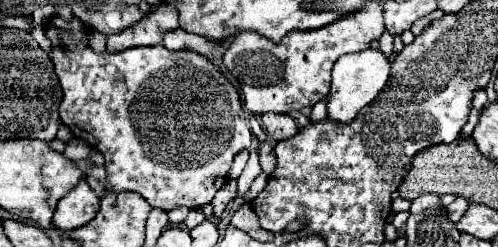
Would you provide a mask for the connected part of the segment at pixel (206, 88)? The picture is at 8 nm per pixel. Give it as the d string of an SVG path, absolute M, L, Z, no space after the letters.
M52 17L46 25L46 35L50 33L50 27L58 31L60 37L60 47L54 47L54 51L50 53L50 59L54 61L56 67L56 75L60 79L62 85L62 93L64 99L60 103L60 119L64 125L70 127L74 137L84 139L88 145L96 147L102 155L104 155L104 167L106 167L106 191L114 191L114 193L122 193L122 191L134 191L140 193L152 207L162 209L162 211L172 211L174 207L188 207L188 209L200 209L208 203L212 203L216 191L224 185L224 181L228 179L228 171L230 165L234 161L234 157L242 151L250 147L252 141L252 131L250 131L250 123L244 115L242 103L240 103L240 95L234 89L234 85L224 77L224 73L210 63L204 55L198 55L194 51L170 51L164 45L154 45L154 47L132 47L120 53L94 53L86 41L88 41L88 29L80 19L72 19L70 23L62 21L60 17Z

